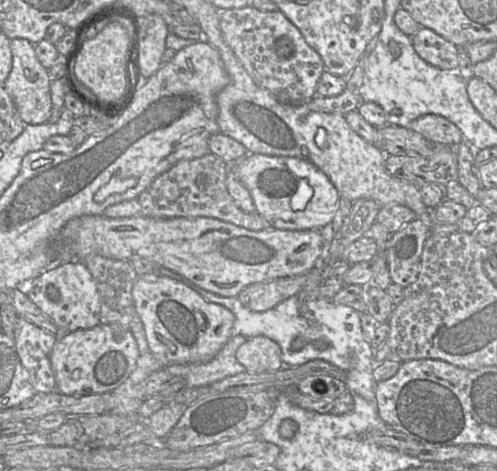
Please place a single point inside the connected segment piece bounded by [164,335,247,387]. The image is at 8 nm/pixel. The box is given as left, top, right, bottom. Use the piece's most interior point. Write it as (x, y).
(223, 364)

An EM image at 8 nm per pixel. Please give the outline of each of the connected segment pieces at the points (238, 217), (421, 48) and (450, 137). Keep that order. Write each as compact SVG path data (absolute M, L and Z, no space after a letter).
M212 153L200 158L182 160L156 177L137 197L140 215L155 219L175 217L208 217L222 220L248 230L259 231L269 226L257 212L245 213L238 208L226 187L227 163Z
M429 28L420 29L411 37L414 50L426 63L442 70L457 71L458 48Z
M426 114L409 124L409 129L436 144L458 145L464 141L460 129L443 116Z

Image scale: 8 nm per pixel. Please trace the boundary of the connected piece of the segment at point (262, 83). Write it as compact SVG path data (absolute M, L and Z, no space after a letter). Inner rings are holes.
M250 4L243 8L221 10L220 27L225 42L254 83L278 101L301 104L316 95L317 83L325 70L323 62L282 12L263 11Z

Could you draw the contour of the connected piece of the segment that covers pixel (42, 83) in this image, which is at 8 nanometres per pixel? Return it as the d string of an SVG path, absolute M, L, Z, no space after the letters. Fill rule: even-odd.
M15 38L10 41L12 53L12 68L3 83L3 87L12 99L20 119L26 125L46 123L51 115L51 80L48 70L44 68L36 57L34 44L27 39Z

